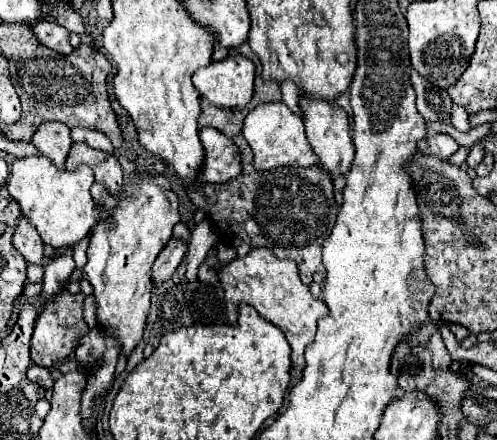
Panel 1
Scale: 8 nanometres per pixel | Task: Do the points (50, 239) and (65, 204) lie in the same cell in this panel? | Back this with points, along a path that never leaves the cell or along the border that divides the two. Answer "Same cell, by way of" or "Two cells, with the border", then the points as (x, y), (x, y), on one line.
Same cell, by way of (57, 222)

